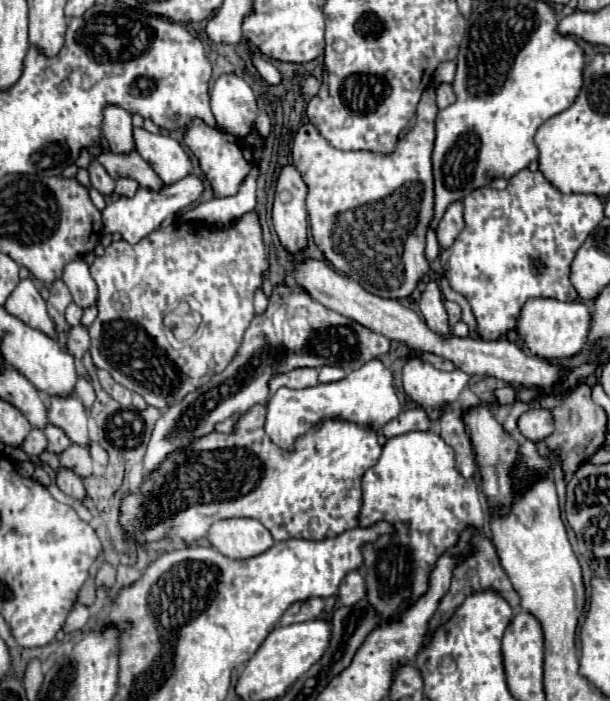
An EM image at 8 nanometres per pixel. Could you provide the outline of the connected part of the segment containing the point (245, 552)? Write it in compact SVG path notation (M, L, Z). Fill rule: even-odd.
M223 519L211 525L207 539L231 559L249 559L265 553L275 541L257 519Z

